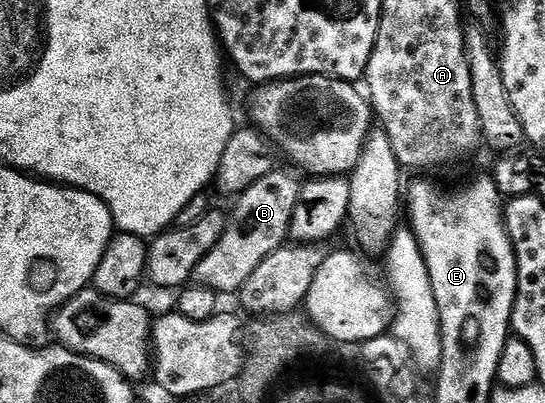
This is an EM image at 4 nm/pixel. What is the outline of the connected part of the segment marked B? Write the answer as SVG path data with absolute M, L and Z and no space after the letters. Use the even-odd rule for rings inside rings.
M273 169L272 173L250 184L250 188L243 190L235 199L236 207L232 214L230 210L222 238L198 264L194 278L199 285L216 291L220 296L235 295L242 284L250 280L254 268L258 268L270 252L285 245L291 233L294 207L304 183L297 171L288 170Z

